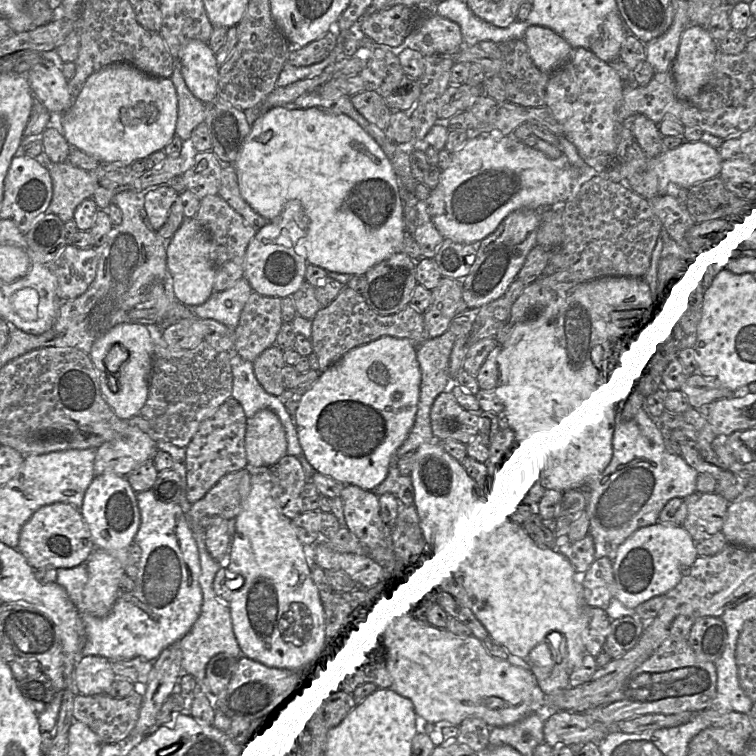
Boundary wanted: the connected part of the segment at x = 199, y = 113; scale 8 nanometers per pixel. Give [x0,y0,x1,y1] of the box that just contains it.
[171,60,205,141]

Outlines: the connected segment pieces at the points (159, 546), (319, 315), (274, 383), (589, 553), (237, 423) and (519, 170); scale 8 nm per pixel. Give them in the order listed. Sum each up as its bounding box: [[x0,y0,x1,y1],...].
[[55,489,203,661],[311,286,430,371],[253,344,286,396],[554,533,595,575],[186,397,247,503],[425,130,580,243]]

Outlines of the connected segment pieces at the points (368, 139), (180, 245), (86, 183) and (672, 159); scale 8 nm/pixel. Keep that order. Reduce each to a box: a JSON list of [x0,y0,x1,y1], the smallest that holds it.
[[234,102,405,275],[166,217,215,306],[40,156,97,223],[648,141,722,195]]

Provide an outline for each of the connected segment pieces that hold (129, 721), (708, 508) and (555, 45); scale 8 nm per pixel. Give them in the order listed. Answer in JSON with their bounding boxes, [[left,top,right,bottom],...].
[[74,687,145,745],[682,491,729,541],[523,26,574,74]]

